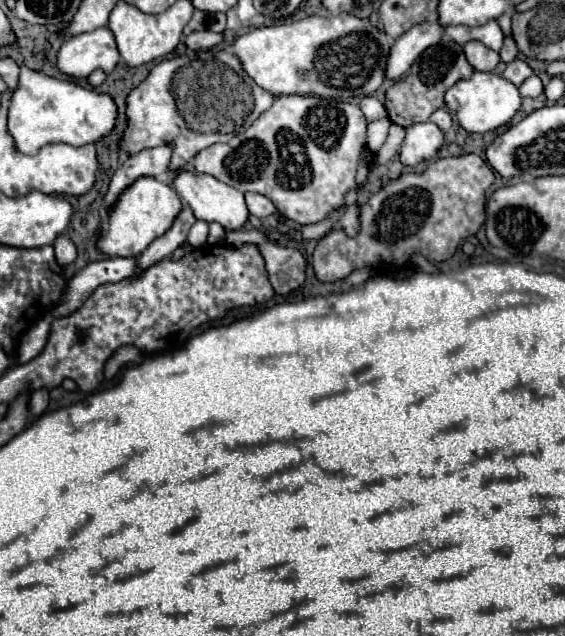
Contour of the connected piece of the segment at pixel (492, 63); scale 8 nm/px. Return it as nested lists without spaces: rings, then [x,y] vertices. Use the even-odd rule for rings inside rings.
[[[467,42],[463,46],[463,52],[467,56],[467,62],[477,70],[477,72],[493,72],[495,66],[501,62],[499,54],[483,46],[481,42]]]

